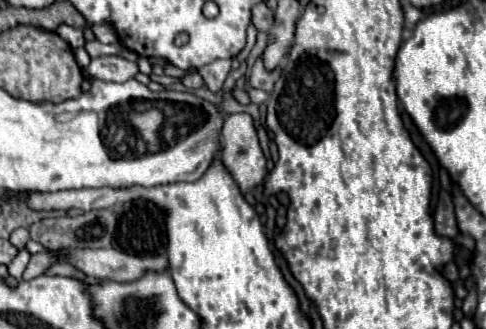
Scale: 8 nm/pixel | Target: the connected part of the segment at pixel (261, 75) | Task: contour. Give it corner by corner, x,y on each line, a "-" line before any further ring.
259,58
259,60
253,64
253,68
251,68
249,84
251,84
253,88
261,88
261,90
265,90
265,92
271,92
277,78
279,78
279,68
273,70
273,72
267,72
267,70
263,68
261,58

